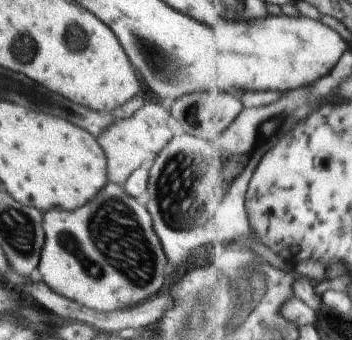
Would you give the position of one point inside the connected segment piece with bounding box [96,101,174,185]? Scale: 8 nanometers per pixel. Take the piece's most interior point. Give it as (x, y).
(128, 143)

